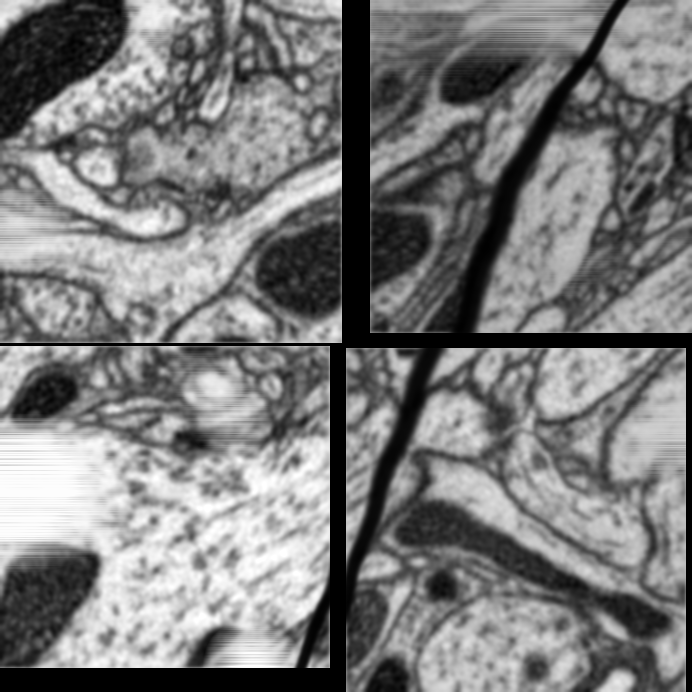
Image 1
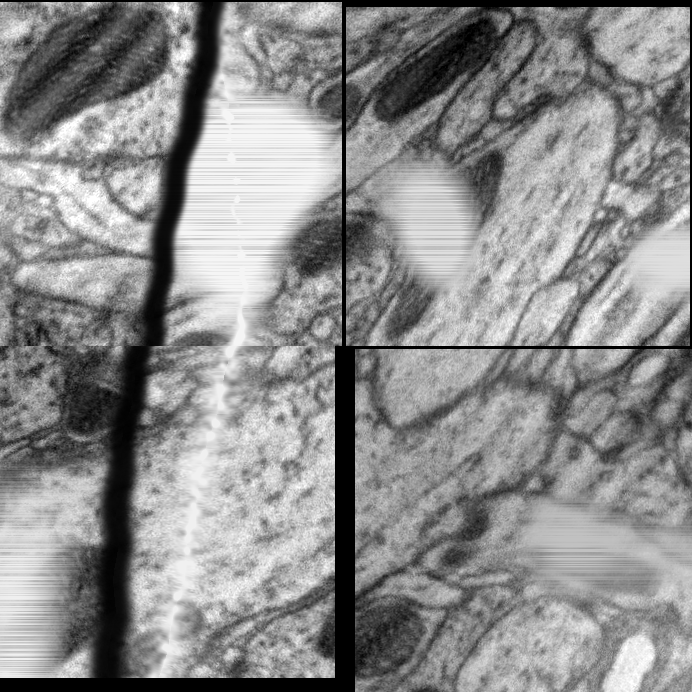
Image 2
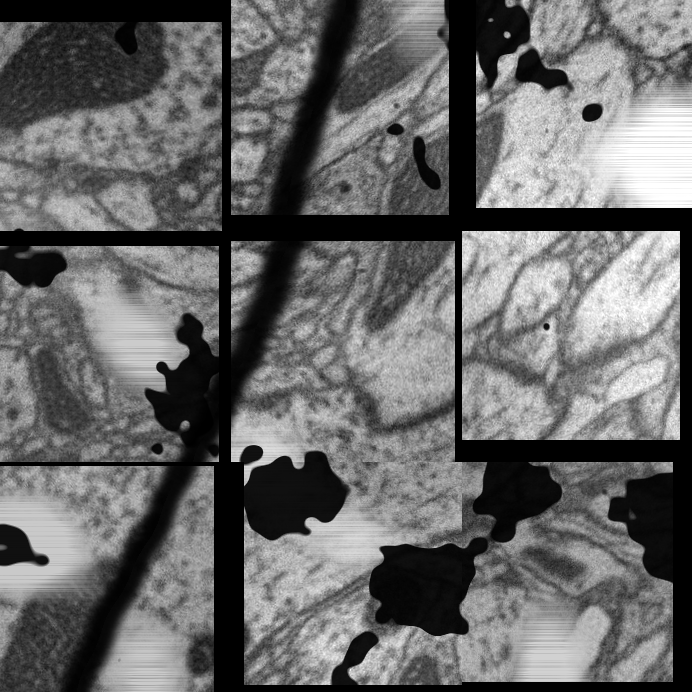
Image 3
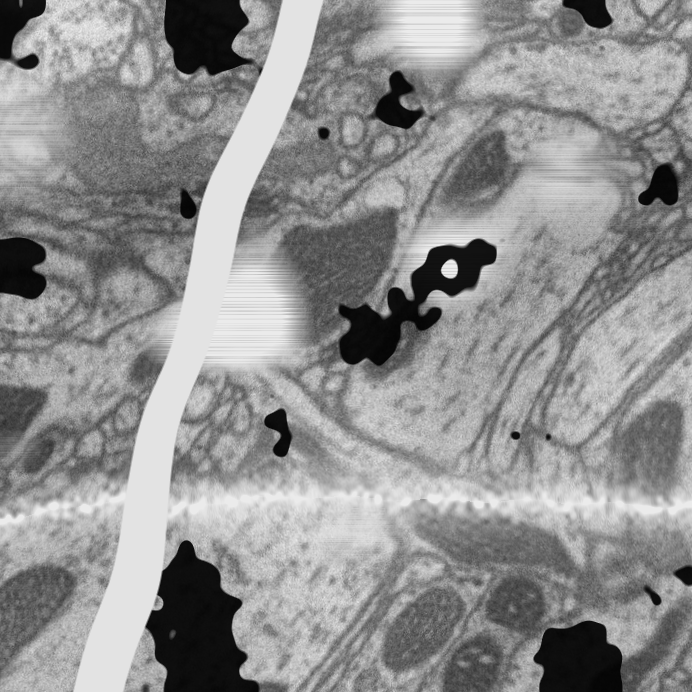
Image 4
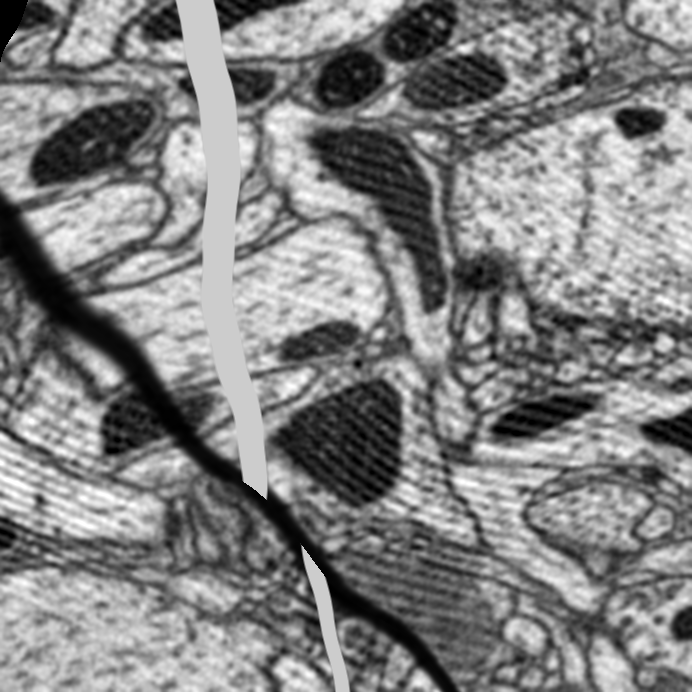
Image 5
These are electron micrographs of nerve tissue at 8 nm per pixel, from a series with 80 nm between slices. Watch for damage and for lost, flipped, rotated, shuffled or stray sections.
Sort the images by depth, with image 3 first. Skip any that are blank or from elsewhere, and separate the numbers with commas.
3, 2, 1, 4, 5

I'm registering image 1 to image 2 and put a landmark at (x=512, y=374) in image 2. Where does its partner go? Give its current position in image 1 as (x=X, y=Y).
(x=485, y=372)

